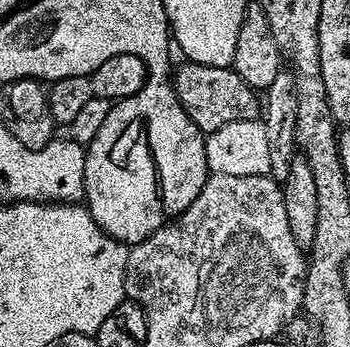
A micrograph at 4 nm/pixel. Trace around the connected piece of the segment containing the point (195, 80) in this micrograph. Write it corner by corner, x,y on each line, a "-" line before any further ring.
186,61
175,68
172,73
174,90
184,107
188,111
188,119
196,123
196,127
203,135
215,133
224,123
237,121
257,121
261,118
264,108
259,94
251,89
233,68
204,67
195,61

